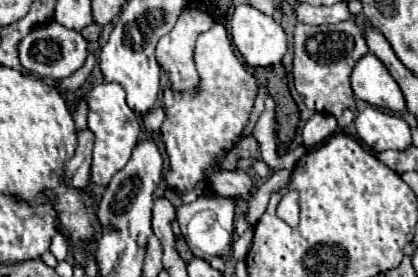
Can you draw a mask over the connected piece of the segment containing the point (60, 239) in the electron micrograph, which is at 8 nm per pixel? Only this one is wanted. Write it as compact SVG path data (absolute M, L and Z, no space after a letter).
M58 230L52 238L52 244L50 244L50 252L56 256L56 260L64 260L66 258L66 252L68 252L68 238L66 238L66 232Z

